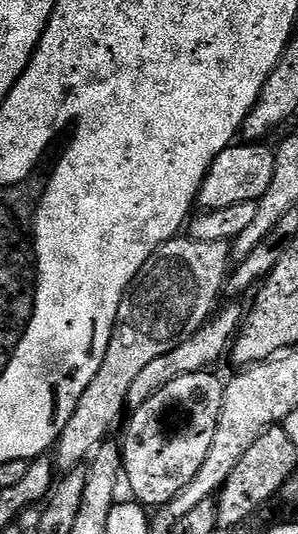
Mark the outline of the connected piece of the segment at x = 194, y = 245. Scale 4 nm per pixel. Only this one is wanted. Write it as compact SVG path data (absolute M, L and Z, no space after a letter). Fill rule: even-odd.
M189 237L172 238L167 241L163 247L156 249L156 253L152 253L152 257L148 257L148 261L140 269L138 276L130 283L129 289L126 290L126 295L120 301L118 312L116 313L116 321L112 329L112 337L108 341L108 353L104 353L104 365L100 365L100 373L96 373L96 377L92 377L92 385L88 385L88 389L84 389L84 397L80 397L80 401L76 405L72 417L68 417L68 425L64 425L64 429L58 434L57 444L52 451L52 459L59 472L65 473L75 470L75 468L81 464L78 462L80 462L82 458L85 460L87 456L98 450L98 446L109 436L106 434L113 429L114 422L121 417L122 411L125 412L127 410L126 398L128 397L128 389L132 389L132 381L136 381L136 376L138 376L151 361L156 361L156 357L164 357L164 353L172 353L172 349L176 349L176 345L180 345L183 339L195 335L197 331L205 325L206 320L215 314L216 306L214 307L214 302L217 301L218 295L220 299L220 296L223 294L224 284L228 278L228 266L226 267L226 265L229 262L231 264L231 261L232 247L229 242L212 241L211 243L197 243L194 239Z

